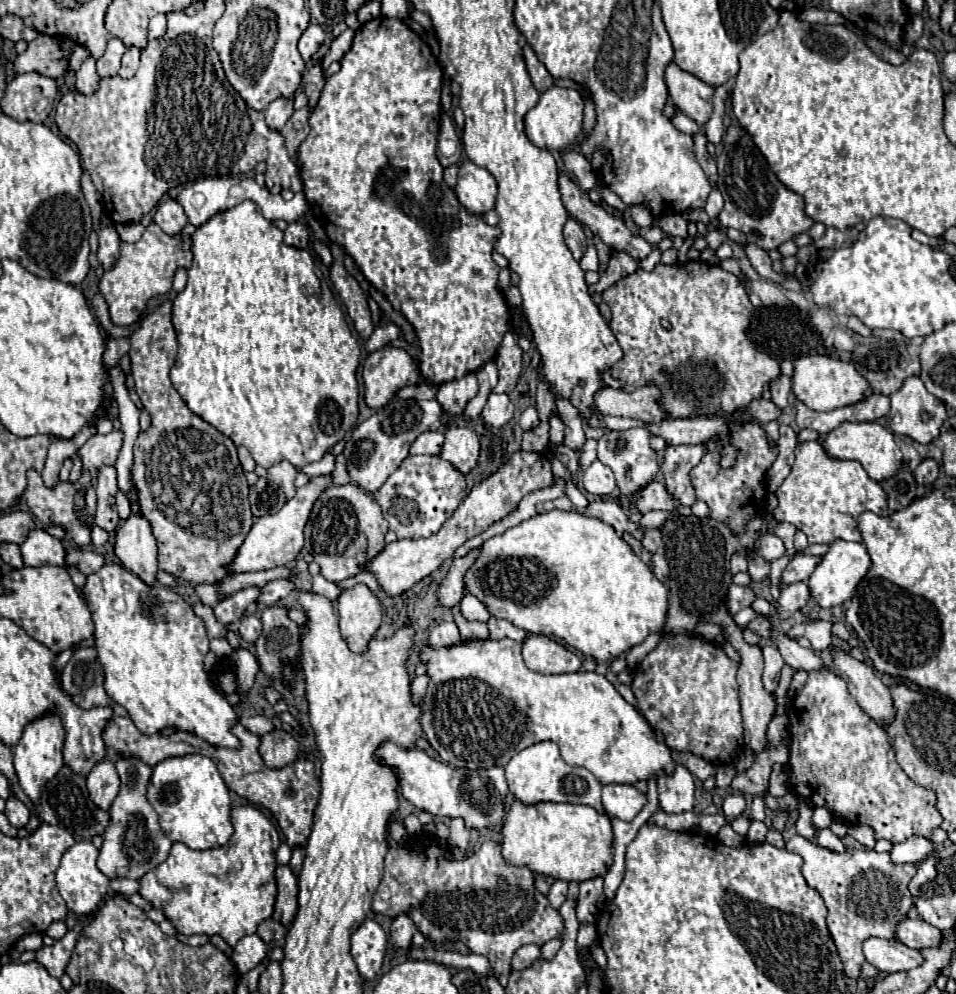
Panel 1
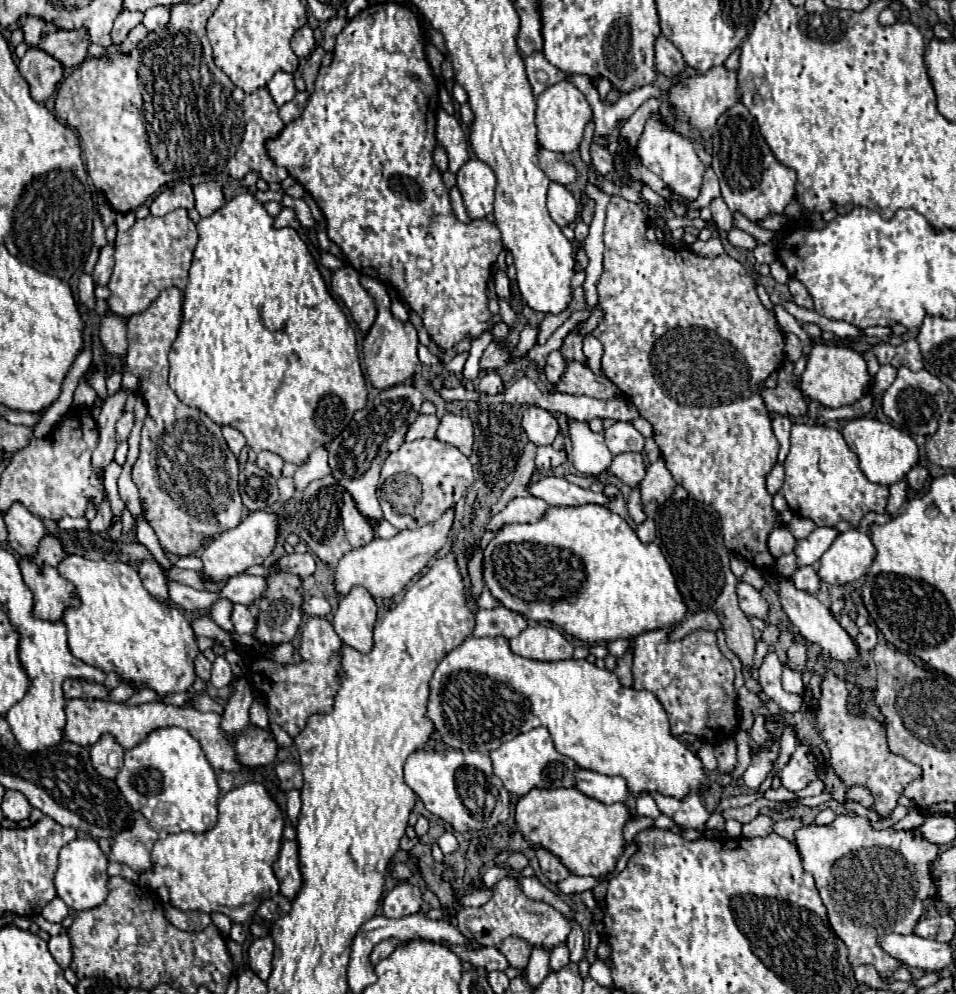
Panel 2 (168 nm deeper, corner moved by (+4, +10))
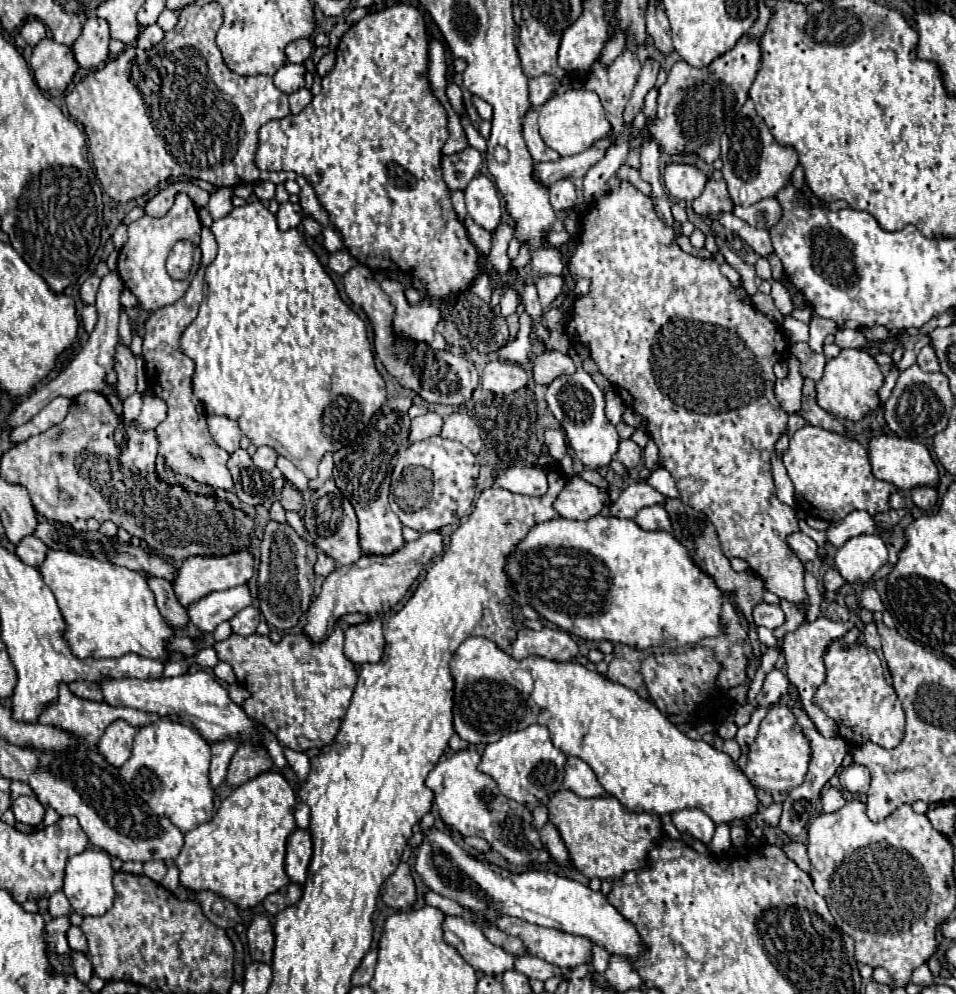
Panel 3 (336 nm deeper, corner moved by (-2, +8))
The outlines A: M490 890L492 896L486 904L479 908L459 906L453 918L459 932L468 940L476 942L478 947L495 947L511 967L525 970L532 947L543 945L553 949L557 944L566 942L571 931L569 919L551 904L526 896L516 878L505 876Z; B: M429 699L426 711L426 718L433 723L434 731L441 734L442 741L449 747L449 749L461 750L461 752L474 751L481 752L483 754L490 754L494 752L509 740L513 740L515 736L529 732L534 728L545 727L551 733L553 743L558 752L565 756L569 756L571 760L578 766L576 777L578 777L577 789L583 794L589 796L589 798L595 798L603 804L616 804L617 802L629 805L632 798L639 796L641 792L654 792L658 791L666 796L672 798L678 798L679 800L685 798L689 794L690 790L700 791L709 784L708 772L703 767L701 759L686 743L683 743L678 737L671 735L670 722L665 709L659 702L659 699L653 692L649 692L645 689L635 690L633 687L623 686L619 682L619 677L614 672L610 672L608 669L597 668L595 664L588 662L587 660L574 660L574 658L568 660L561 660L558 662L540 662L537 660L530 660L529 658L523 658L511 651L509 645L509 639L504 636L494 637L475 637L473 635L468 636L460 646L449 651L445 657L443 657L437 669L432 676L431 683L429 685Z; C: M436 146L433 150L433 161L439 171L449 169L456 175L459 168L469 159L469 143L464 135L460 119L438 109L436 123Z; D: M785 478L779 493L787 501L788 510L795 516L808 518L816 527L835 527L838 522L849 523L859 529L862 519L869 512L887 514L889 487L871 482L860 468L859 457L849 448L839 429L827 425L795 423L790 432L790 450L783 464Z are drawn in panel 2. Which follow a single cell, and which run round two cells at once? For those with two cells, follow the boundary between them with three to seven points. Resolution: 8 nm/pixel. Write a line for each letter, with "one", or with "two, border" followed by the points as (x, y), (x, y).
A: two, border (532, 946), (522, 937), (510, 935), (501, 943), (500, 949)
B: two, border (578, 768), (591, 769), (606, 775), (620, 775), (626, 781), (626, 786), (632, 797)
C: two, border (437, 143), (446, 151), (448, 168)
D: one

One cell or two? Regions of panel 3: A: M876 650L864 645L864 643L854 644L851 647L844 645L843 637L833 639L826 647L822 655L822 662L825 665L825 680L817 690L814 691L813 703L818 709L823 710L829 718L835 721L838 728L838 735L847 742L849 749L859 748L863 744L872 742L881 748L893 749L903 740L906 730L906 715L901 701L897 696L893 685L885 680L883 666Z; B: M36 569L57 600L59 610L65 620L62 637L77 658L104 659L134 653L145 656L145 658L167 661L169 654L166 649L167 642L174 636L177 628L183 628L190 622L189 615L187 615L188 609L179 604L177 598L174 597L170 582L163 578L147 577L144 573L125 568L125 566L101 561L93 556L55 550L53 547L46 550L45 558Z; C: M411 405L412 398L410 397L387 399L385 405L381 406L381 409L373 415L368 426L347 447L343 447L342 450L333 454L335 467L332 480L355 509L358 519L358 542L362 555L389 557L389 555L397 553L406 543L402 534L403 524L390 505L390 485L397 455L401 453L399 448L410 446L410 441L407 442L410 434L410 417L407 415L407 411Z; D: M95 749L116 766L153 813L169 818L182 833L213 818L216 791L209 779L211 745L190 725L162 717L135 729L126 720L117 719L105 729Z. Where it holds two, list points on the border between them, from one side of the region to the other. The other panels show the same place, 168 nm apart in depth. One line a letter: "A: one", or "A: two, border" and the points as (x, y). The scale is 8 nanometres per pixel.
A: one
B: two, border (147, 577), (148, 588), (155, 598), (158, 612), (164, 621), (175, 631)
C: one
D: two, border (136, 729), (130, 753), (118, 769)

